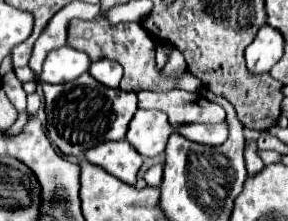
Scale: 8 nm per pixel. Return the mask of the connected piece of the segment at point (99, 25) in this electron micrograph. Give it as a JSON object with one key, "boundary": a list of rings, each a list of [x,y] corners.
{"boundary":[[[104,16],[94,18],[90,22],[86,20],[72,20],[68,28],[68,44],[76,50],[86,52],[92,60],[114,60],[124,68],[124,78],[120,82],[120,90],[124,92],[140,92],[140,90],[172,90],[180,88],[186,92],[198,92],[202,88],[200,78],[196,78],[190,70],[184,70],[180,74],[164,76],[162,70],[156,68],[156,58],[154,58],[154,40],[152,36],[144,30],[140,22],[120,22],[120,24],[110,24]]]}

